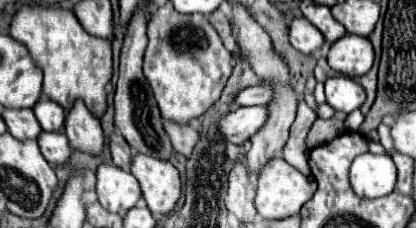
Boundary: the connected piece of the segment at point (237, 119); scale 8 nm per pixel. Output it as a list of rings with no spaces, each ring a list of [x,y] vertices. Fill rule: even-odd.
[[[239,107],[219,123],[223,137],[235,145],[251,139],[267,121],[267,107]]]

